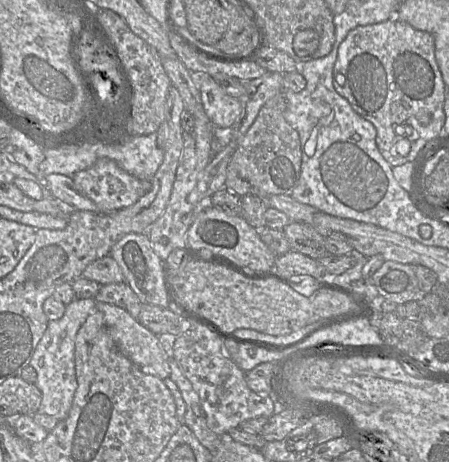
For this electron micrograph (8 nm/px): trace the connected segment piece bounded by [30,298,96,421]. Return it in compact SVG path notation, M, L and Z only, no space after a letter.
M75 298L66 306L62 318L48 321L47 329L30 361L30 366L35 369L37 374L35 385L42 394L42 401L37 413L56 417L59 421L68 417L78 387L75 370L76 335L88 316L95 311L96 301L94 298Z

